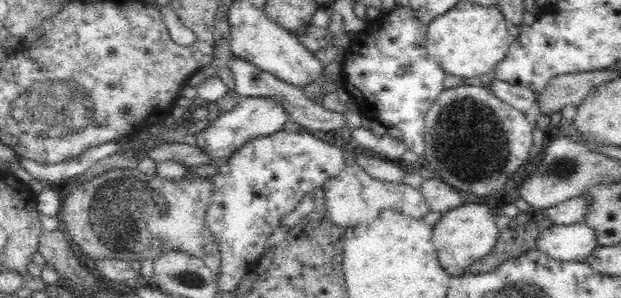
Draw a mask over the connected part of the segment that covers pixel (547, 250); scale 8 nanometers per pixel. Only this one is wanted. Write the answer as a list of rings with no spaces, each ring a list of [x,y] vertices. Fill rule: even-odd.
[[[583,222],[572,225],[551,225],[539,231],[535,249],[559,261],[585,262],[597,247],[595,230]]]

